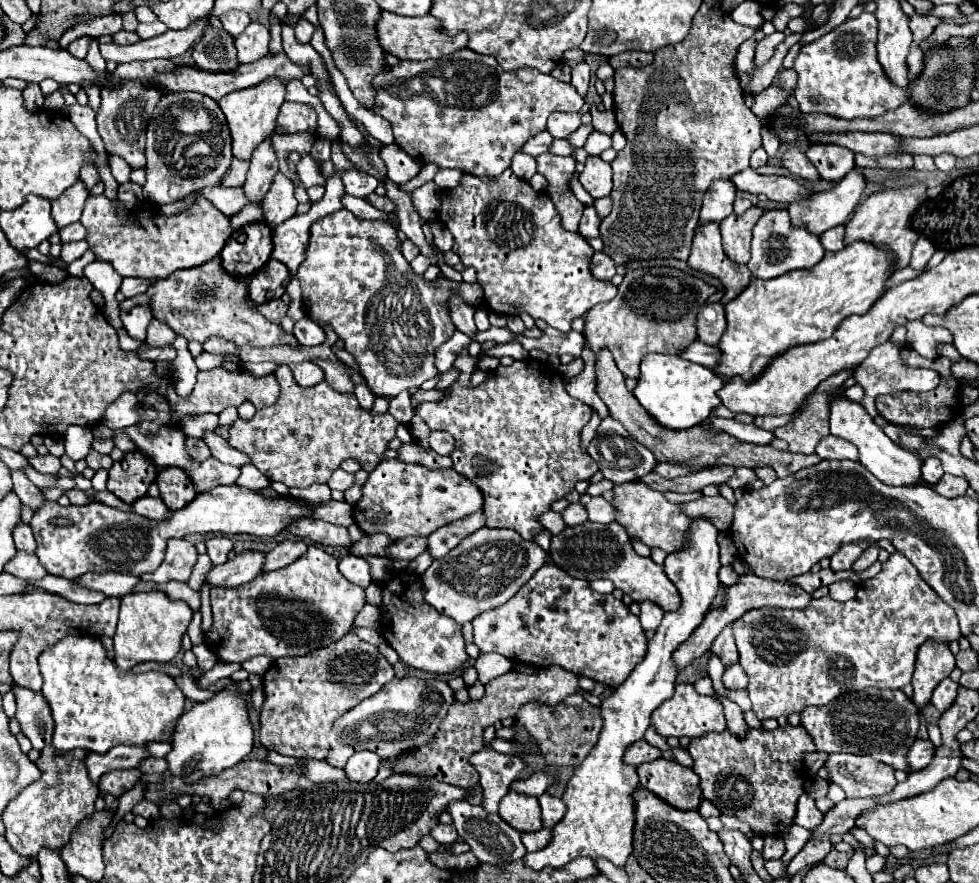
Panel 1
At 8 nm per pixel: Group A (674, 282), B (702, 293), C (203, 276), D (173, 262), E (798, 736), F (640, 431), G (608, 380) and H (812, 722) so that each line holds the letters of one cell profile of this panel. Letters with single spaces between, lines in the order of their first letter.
A B
C
D
E
F G
H

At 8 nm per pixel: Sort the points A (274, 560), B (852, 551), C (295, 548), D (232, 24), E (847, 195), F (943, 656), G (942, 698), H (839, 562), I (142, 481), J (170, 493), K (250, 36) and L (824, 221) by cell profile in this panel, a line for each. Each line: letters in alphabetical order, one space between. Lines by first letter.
A C
B H
D
E L
F
G
I
J
K

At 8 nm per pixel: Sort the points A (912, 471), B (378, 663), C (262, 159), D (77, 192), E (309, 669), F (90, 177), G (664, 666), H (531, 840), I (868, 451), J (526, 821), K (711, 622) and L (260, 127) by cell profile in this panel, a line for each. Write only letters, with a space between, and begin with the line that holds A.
A I
B E
C
D
F
G
H
J
K
L

